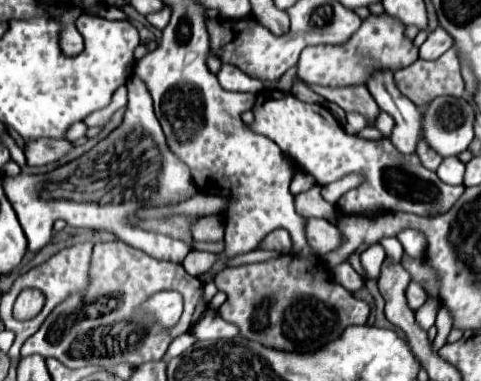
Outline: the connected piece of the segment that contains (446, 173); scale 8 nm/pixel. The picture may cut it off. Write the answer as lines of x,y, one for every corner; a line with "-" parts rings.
445,158
437,168
437,176
447,184
463,184
465,164
459,158

